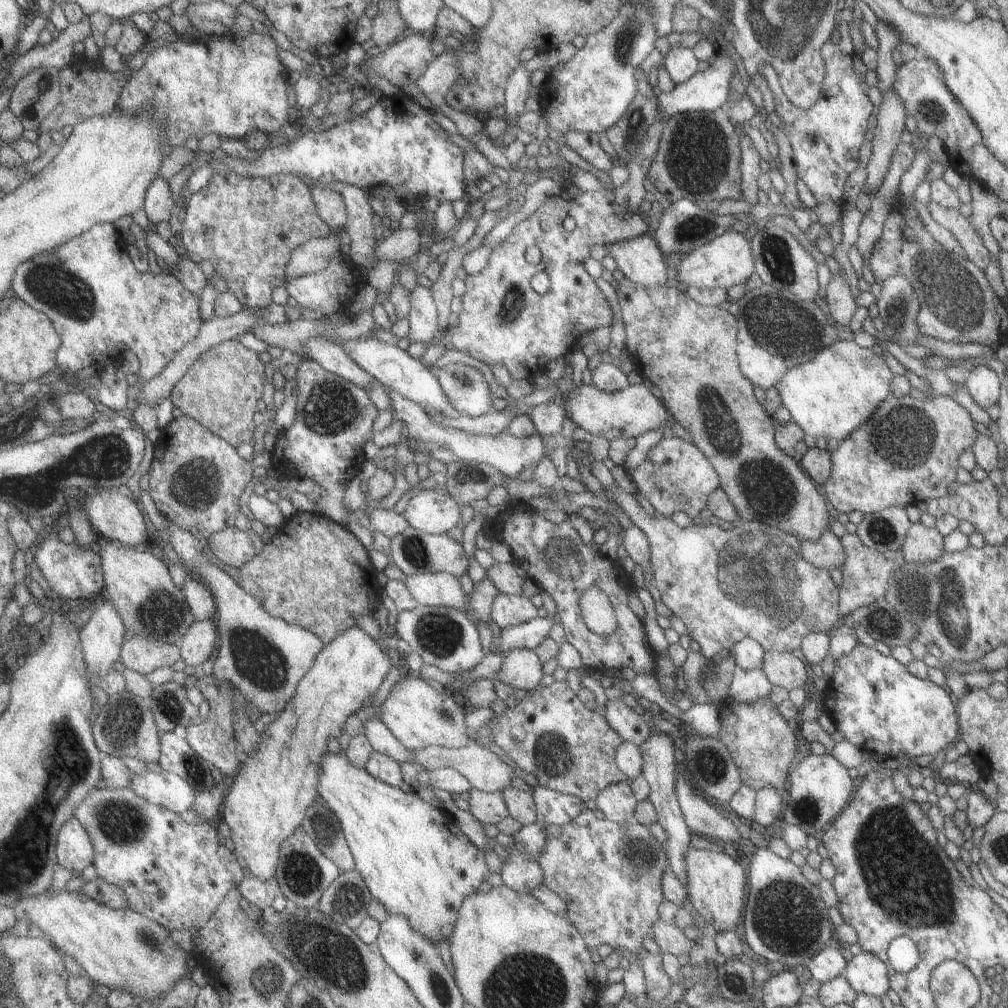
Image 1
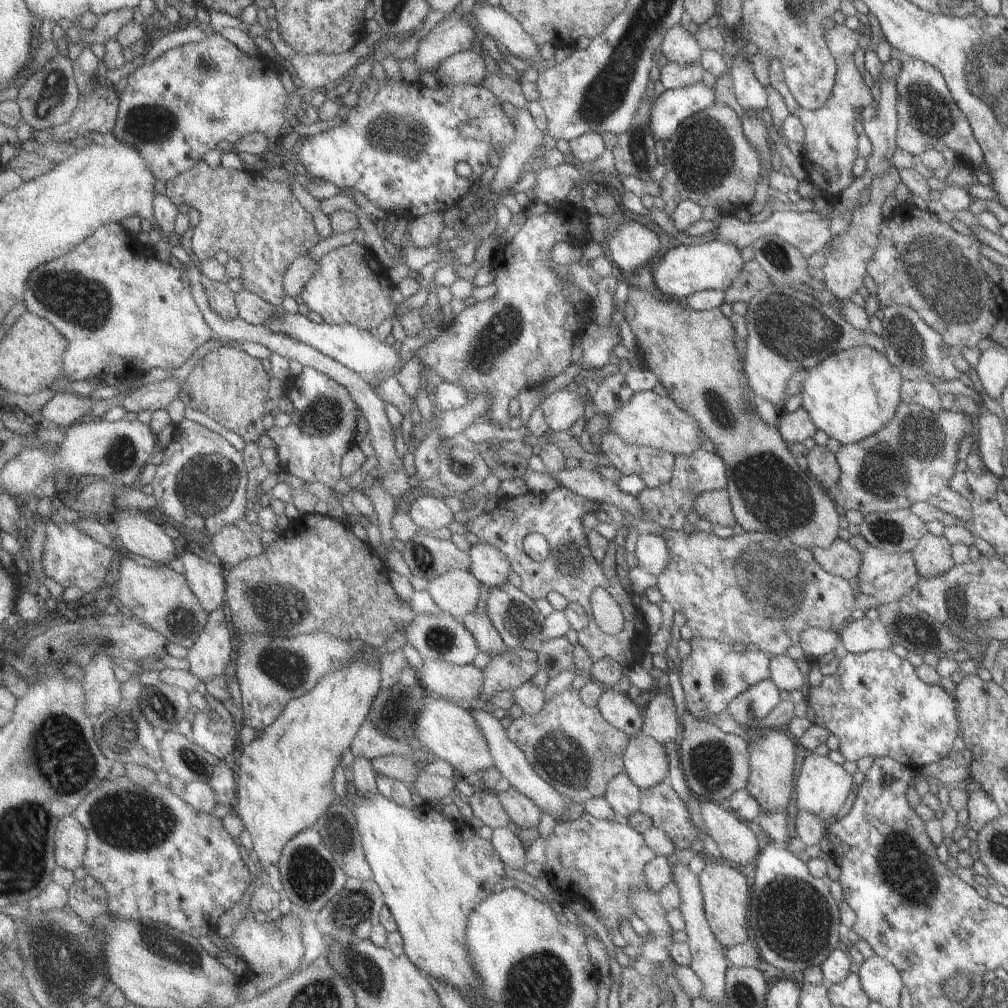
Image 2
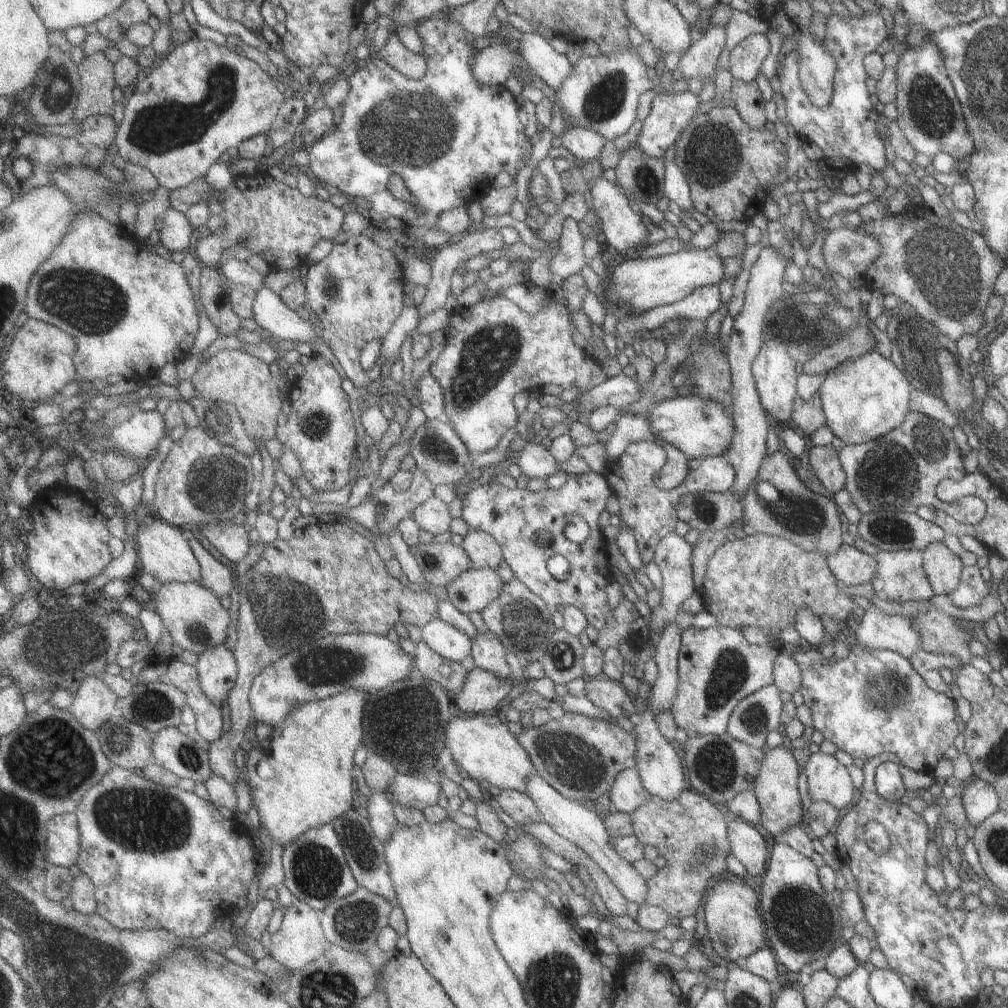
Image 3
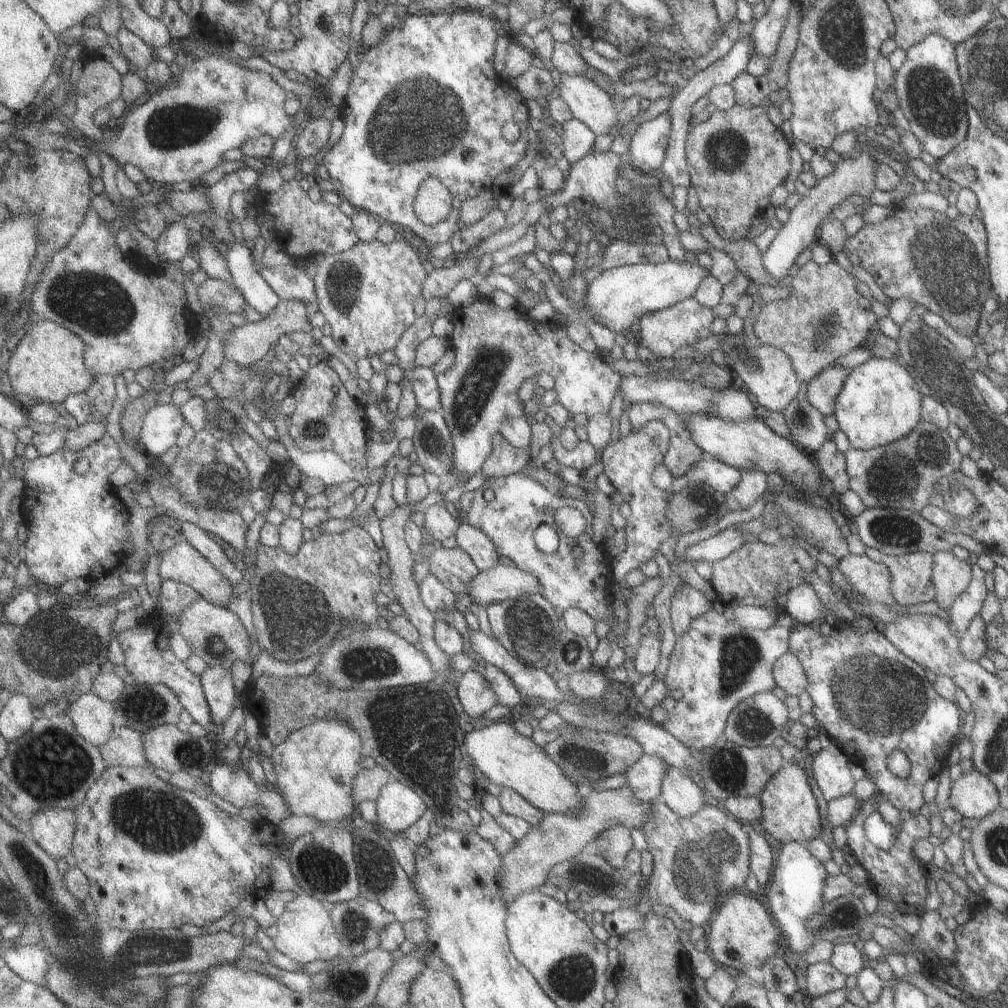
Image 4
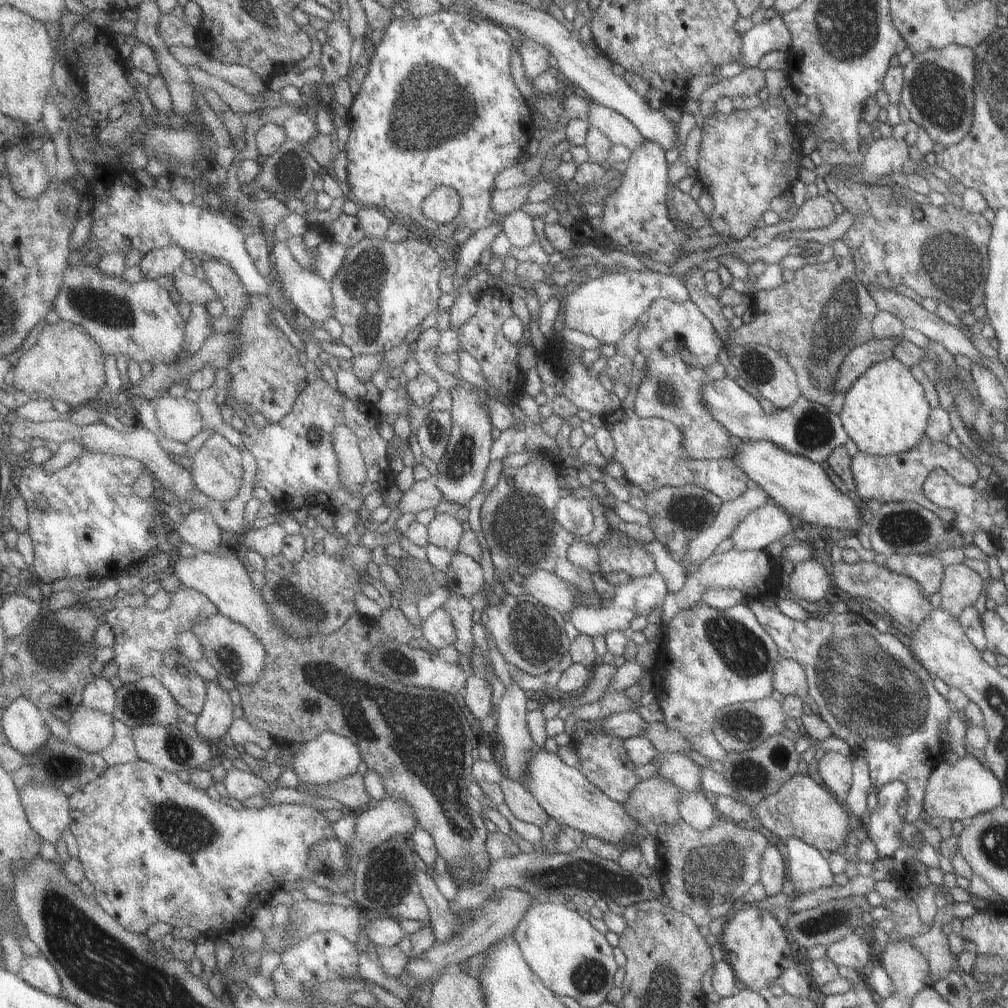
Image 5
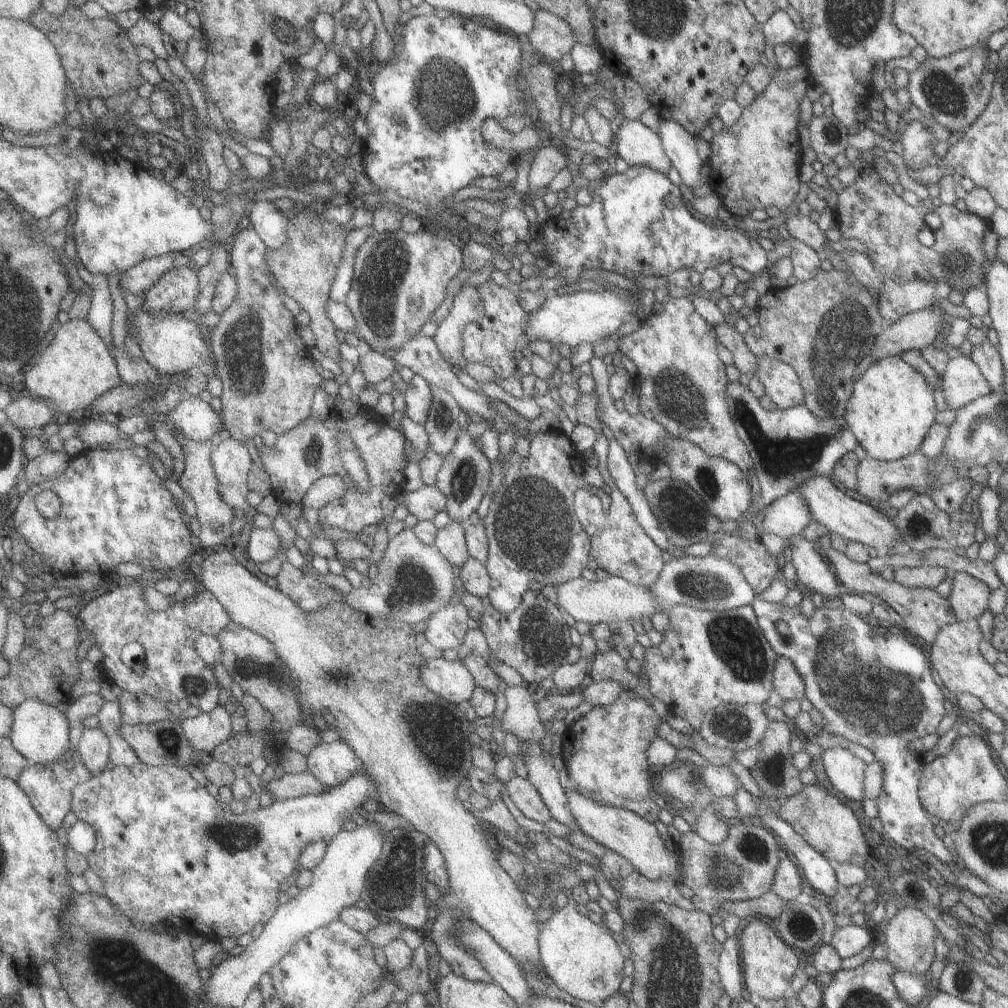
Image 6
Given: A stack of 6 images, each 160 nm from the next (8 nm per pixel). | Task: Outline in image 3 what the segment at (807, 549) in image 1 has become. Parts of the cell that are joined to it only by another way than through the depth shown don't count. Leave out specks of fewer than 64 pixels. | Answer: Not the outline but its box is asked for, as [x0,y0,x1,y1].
[824,543,875,585]

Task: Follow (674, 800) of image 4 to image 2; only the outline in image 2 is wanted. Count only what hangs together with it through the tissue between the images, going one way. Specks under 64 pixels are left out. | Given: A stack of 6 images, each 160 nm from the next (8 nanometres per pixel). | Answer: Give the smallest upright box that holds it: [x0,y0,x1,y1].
[622,730,667,789]

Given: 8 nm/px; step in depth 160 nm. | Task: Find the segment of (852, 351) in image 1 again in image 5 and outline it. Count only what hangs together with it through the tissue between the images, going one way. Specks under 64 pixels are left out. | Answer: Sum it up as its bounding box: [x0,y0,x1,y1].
[838,356,930,456]

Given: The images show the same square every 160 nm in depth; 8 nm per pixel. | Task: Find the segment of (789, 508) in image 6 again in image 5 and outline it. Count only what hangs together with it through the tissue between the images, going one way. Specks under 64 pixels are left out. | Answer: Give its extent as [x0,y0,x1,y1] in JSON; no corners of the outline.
[730,502,793,549]

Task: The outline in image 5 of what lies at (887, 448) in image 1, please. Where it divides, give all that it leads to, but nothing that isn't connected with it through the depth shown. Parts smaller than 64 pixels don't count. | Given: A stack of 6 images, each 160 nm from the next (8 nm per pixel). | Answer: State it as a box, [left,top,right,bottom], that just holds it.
[850,437,980,522]

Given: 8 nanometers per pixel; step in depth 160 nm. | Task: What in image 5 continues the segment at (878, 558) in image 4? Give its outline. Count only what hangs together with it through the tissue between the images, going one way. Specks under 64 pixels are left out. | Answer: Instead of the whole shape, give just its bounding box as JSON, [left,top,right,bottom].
[885,555,942,598]

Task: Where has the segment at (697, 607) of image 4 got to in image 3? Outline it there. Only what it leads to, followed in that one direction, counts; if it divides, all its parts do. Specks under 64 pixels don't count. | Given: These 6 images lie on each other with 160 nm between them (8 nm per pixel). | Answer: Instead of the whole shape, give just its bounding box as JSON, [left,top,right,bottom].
[649,622,680,714]

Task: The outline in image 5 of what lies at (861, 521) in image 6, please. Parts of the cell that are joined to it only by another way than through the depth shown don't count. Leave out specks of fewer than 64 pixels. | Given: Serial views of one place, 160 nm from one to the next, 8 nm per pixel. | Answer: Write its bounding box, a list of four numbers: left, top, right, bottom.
[730,436,865,534]

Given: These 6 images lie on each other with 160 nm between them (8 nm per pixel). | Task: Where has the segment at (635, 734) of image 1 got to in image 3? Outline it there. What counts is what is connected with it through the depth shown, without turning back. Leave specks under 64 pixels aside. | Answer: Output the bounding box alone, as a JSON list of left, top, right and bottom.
[584,676,634,719]

